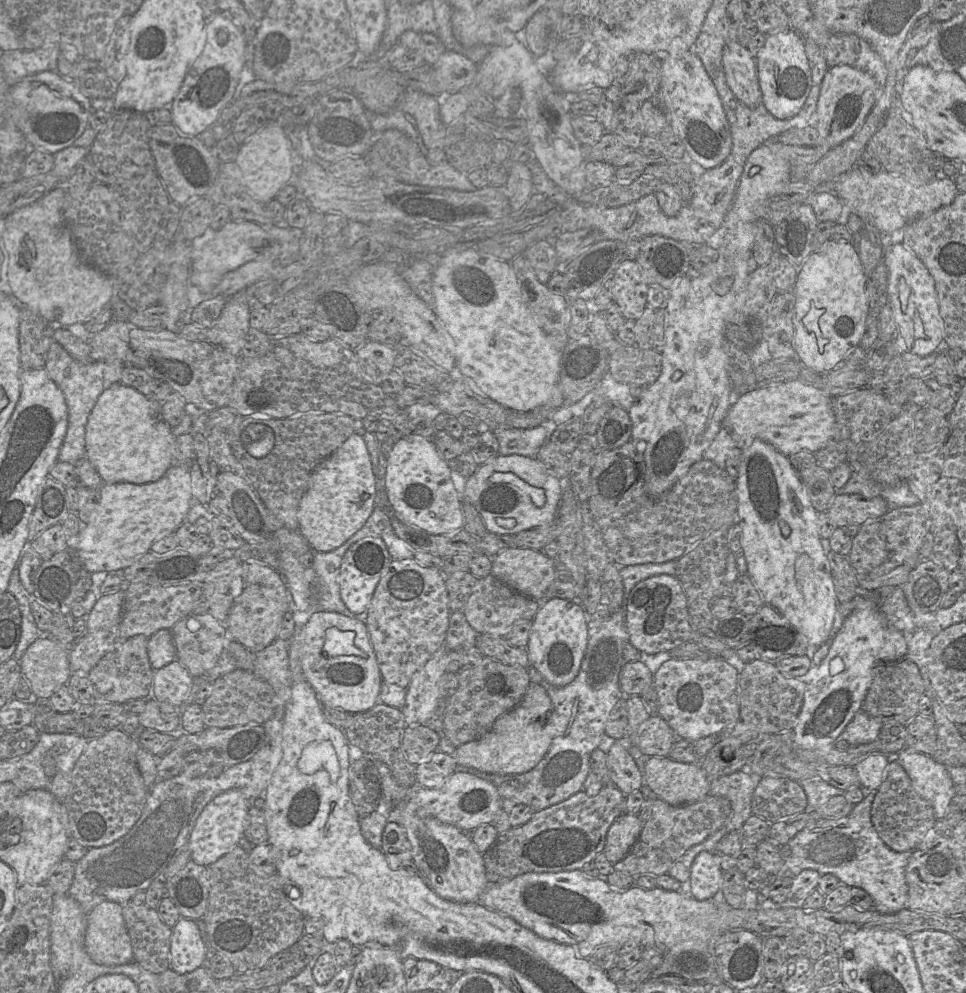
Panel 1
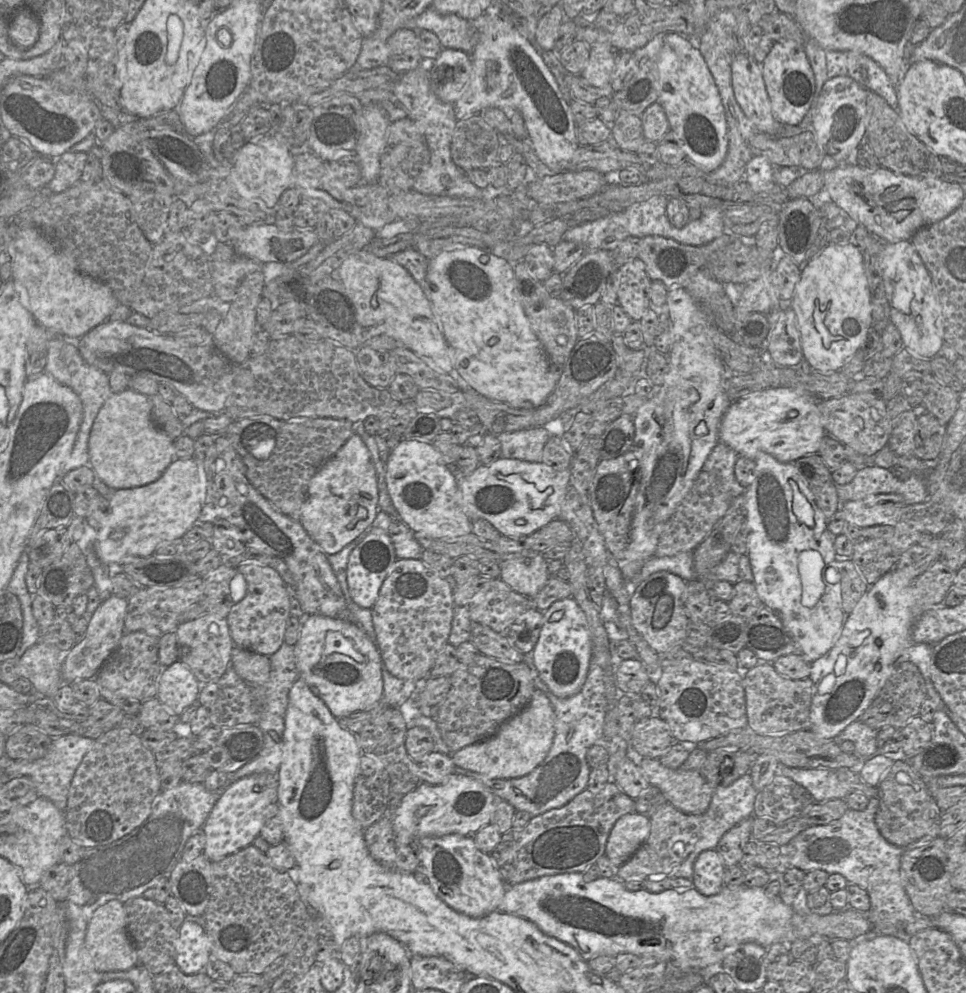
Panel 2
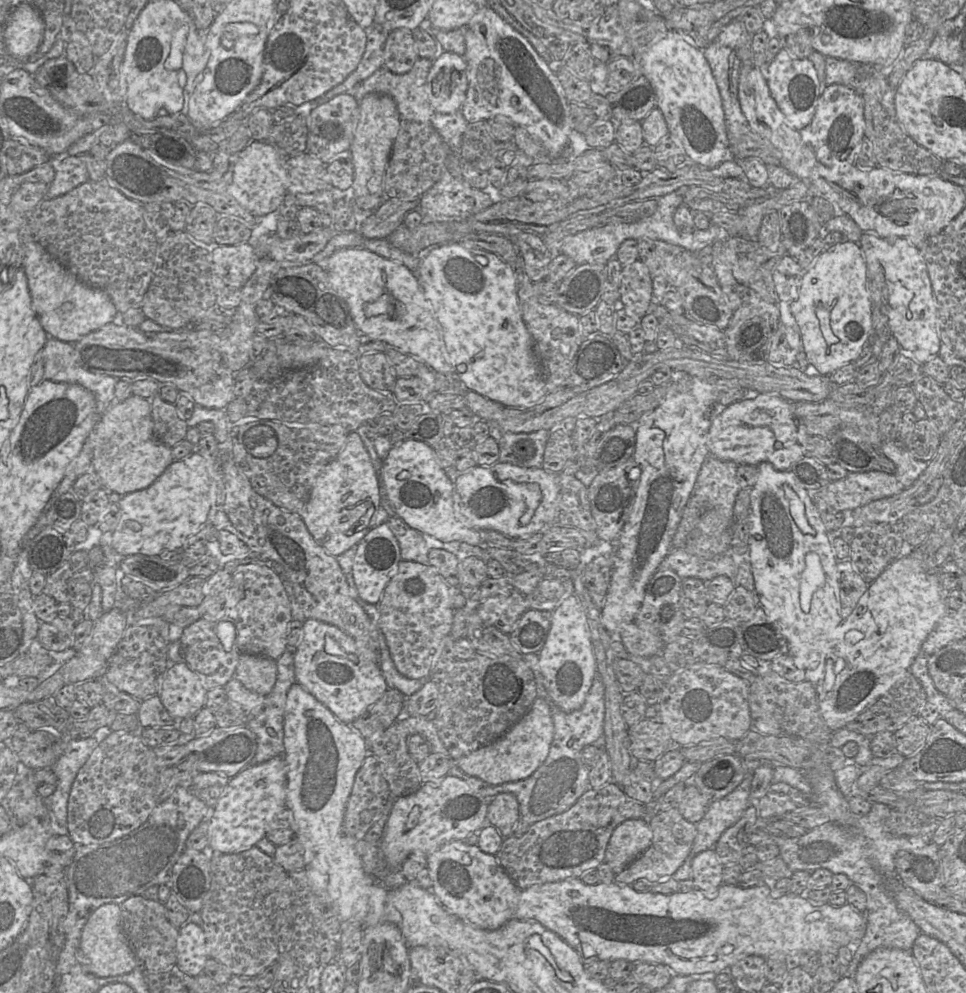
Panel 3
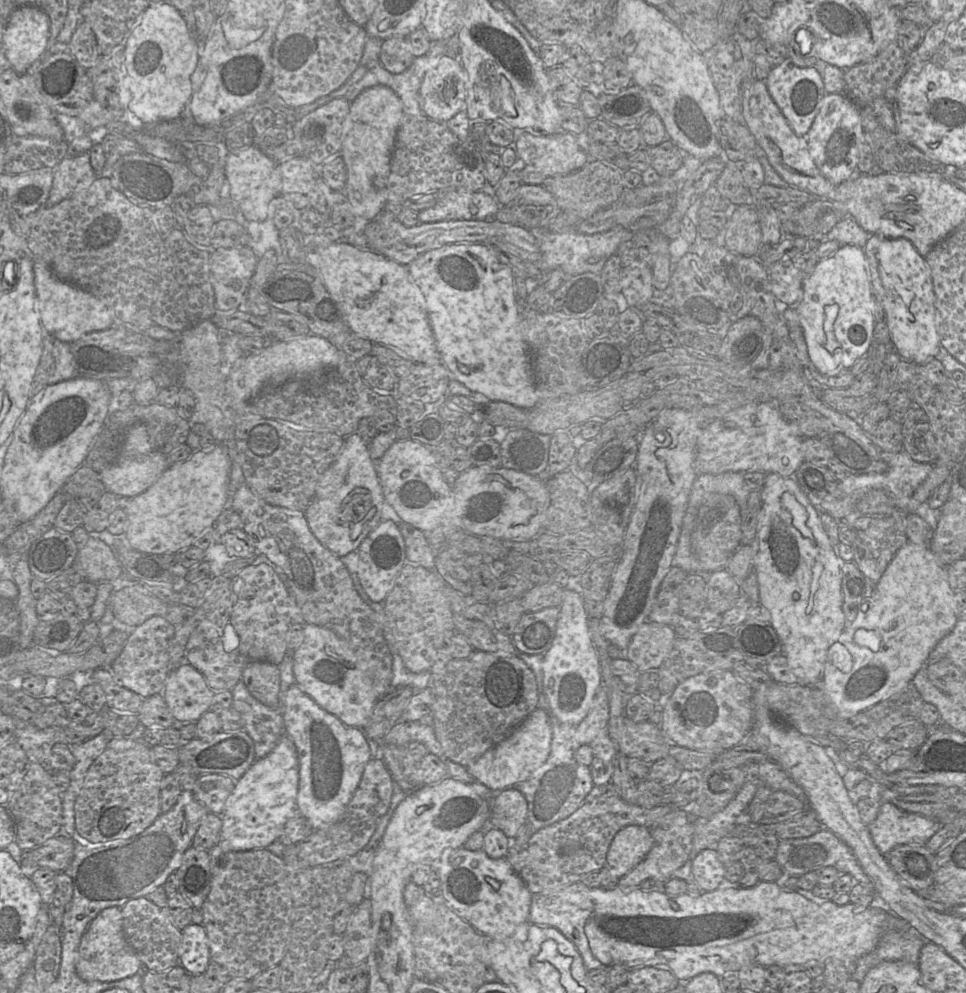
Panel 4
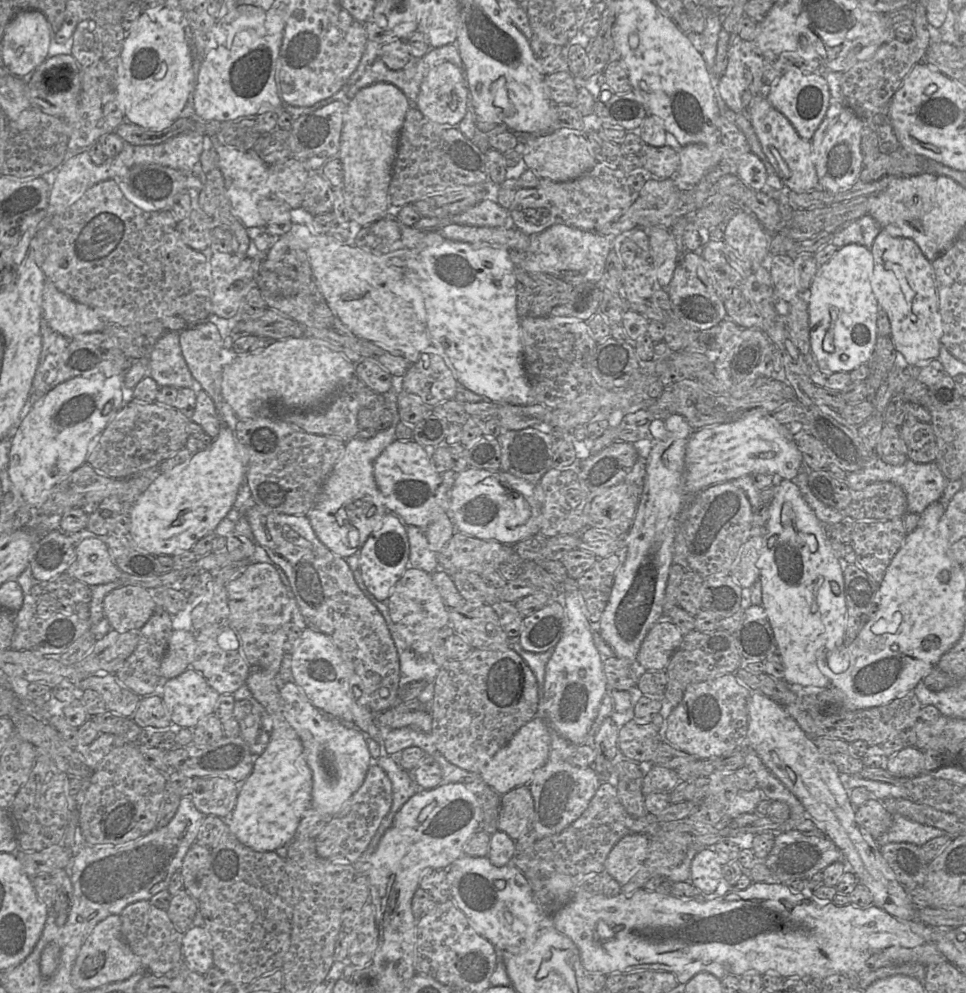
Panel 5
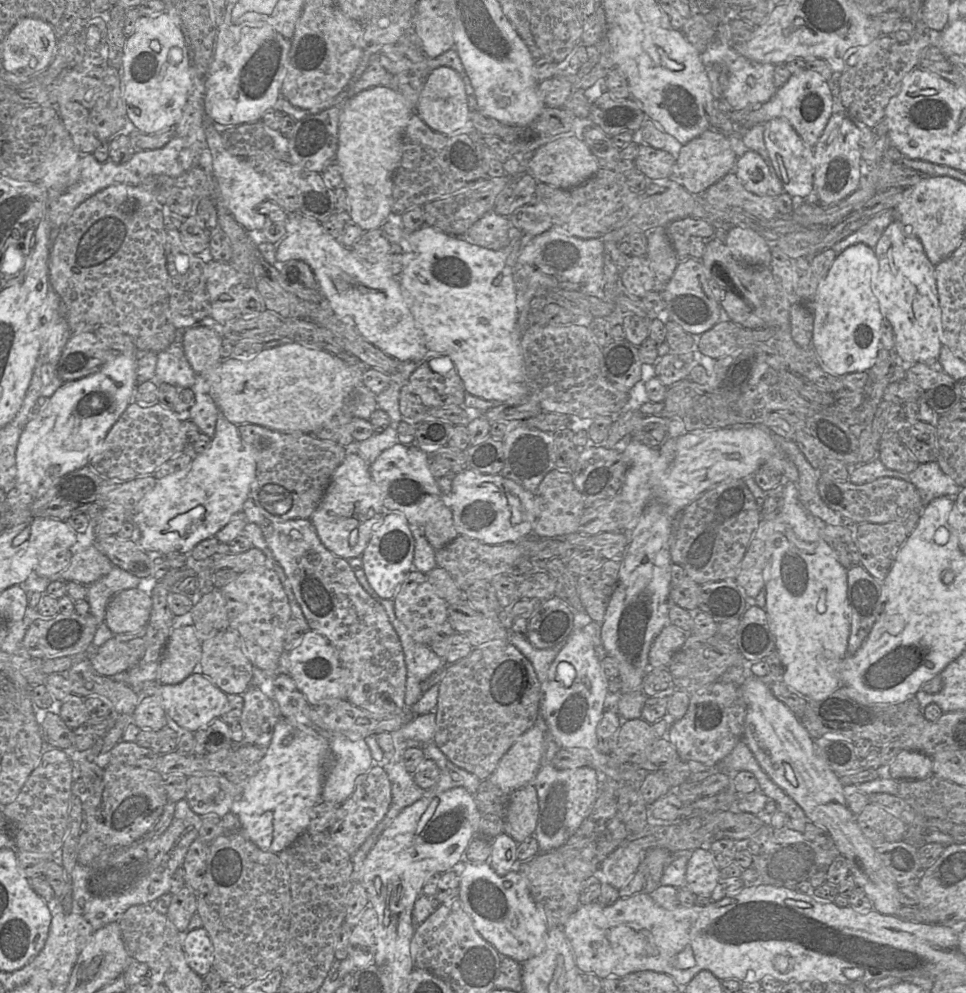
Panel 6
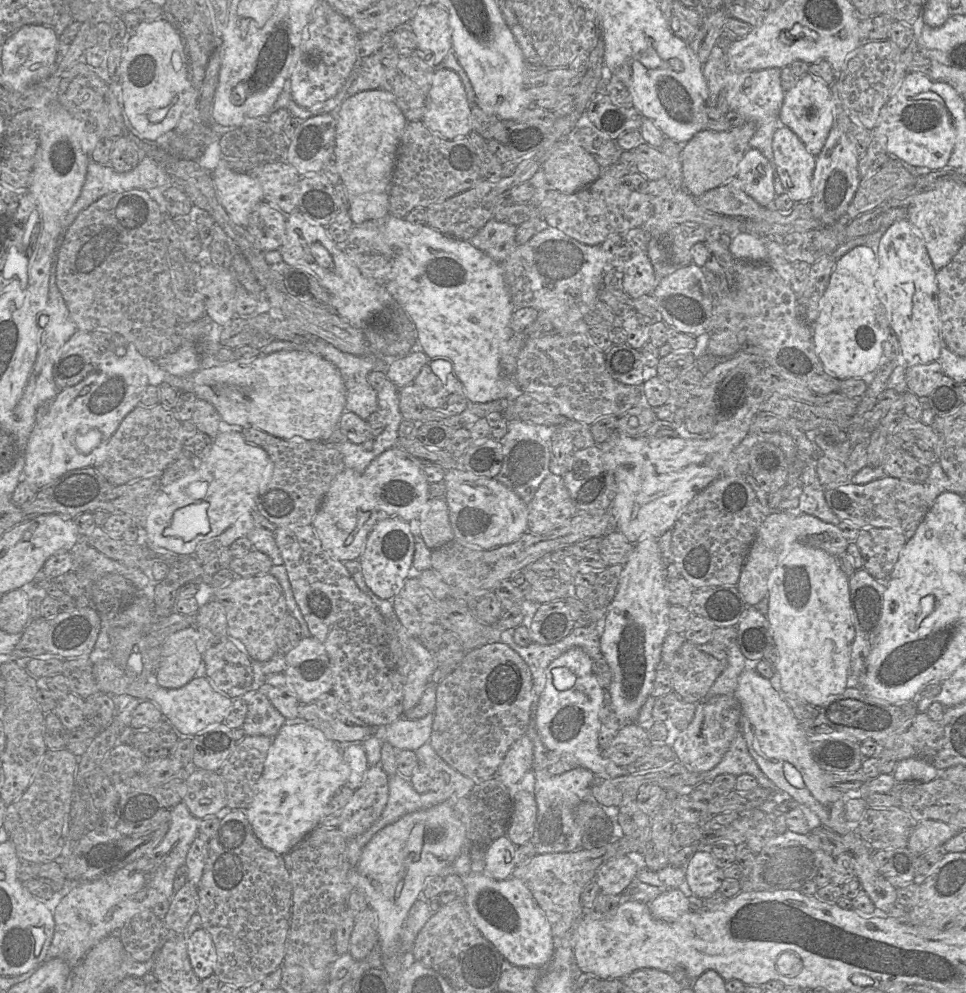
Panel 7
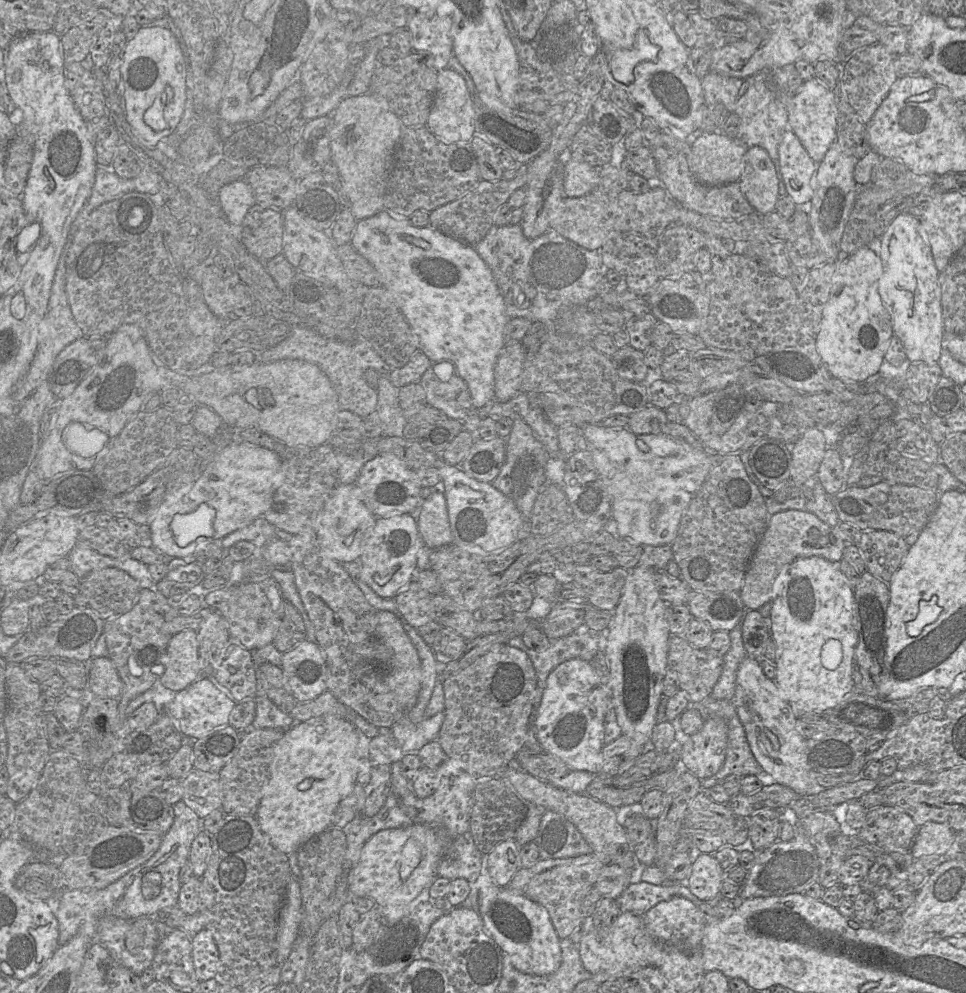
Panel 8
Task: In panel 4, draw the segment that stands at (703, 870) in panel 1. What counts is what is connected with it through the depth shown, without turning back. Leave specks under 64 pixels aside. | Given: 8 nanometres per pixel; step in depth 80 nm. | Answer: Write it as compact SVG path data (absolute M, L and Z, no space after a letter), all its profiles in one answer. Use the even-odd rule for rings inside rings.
M706 848L693 859L691 873L693 881L703 892L711 892L724 879L724 864L719 860L715 849Z

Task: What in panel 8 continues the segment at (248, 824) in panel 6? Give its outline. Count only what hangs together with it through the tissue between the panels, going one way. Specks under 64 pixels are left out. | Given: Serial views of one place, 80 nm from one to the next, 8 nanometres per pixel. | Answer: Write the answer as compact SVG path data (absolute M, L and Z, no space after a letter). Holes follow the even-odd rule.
M321 716L296 722L285 729L273 749L268 780L255 814L271 844L286 855L296 854L310 838L332 827L332 817L339 802L352 792L356 784L358 764L359 730L346 718Z

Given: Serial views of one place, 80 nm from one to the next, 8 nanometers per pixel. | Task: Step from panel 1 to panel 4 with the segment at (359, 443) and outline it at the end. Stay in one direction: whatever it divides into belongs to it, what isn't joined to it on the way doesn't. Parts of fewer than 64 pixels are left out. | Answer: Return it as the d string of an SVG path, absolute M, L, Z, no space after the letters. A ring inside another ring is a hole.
M358 433L347 436L337 458L321 477L314 498L304 512L314 536L338 557L357 551L361 542L382 521L385 499L375 463L367 443Z

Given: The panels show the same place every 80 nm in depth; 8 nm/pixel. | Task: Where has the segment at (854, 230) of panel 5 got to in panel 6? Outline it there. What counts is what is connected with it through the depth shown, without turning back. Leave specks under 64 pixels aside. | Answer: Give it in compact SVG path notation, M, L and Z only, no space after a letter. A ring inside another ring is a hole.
M887 209L870 217L866 224L854 233L837 242L832 248L836 254L841 253L846 248L863 243L871 247L874 251L878 240L884 230L896 220L894 209Z

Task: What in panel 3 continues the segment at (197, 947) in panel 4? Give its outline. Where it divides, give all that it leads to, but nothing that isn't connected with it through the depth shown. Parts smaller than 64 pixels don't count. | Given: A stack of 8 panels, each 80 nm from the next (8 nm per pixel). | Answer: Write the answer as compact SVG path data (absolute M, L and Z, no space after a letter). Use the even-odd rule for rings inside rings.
M187 922L179 929L176 956L176 966L183 973L193 977L204 974L209 957L205 932L201 926Z

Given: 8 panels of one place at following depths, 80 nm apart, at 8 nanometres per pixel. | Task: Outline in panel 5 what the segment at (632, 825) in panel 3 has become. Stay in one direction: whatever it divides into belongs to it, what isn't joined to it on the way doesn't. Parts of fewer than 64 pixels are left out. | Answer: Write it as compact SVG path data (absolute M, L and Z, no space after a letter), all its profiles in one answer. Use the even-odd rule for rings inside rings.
M644 833L625 835L609 852L604 872L620 885L626 884L644 861L649 843L650 839Z

